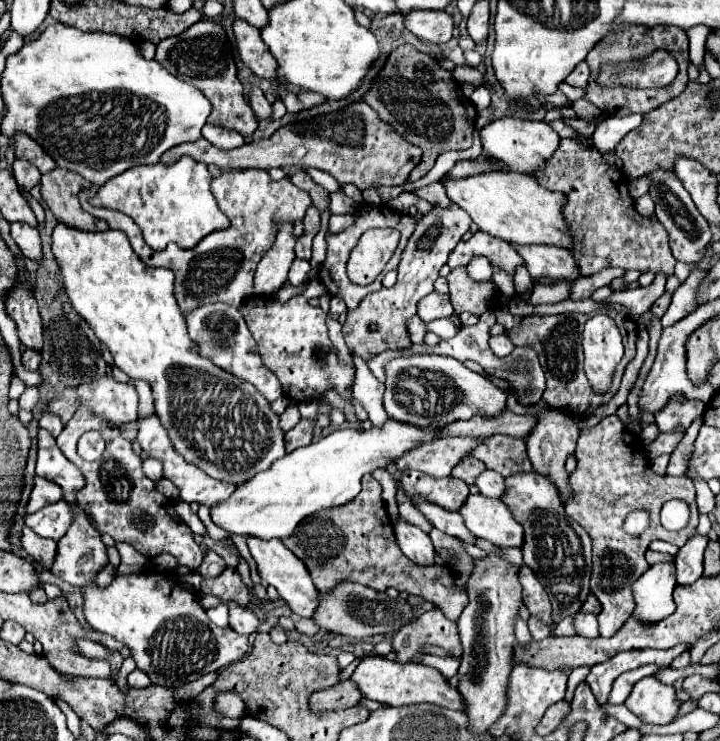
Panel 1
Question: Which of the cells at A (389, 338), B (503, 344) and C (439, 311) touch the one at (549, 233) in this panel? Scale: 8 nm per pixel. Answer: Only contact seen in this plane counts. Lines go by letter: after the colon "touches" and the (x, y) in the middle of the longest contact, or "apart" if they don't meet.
A: touches (463, 211)
B: apart
C: apart

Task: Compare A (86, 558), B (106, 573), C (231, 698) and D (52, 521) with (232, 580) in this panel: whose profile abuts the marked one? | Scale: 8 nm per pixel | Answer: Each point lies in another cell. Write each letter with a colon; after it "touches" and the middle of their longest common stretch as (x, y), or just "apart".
A: apart
B: apart
C: apart
D: apart

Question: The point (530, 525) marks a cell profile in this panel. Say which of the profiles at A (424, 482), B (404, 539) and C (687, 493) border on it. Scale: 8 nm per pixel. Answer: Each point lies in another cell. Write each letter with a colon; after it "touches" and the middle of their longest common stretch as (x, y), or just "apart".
A: apart
B: apart
C: touches (591, 542)

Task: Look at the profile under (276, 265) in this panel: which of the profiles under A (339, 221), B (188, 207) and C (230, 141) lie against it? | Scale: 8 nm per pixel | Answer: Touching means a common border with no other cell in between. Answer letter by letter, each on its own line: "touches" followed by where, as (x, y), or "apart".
A: apart
B: apart
C: apart

